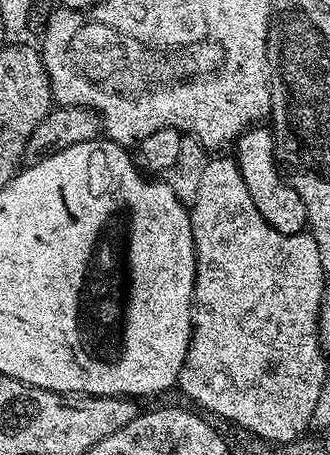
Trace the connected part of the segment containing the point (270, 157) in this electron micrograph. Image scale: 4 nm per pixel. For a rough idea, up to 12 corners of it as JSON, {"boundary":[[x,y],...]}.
{"boundary":[[271,128],[234,142],[255,216],[305,232],[306,205],[282,172]]}

